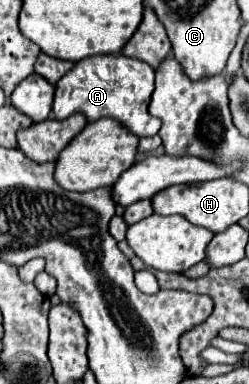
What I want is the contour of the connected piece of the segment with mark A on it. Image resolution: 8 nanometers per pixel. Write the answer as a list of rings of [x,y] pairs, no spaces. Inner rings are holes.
[[[122,53],[96,55],[78,61],[58,83],[52,115],[56,119],[66,119],[72,113],[84,113],[88,121],[100,117],[112,117],[126,125],[138,137],[152,137],[160,129],[160,119],[148,113],[150,95],[154,91],[154,69],[138,59],[126,57]]]

